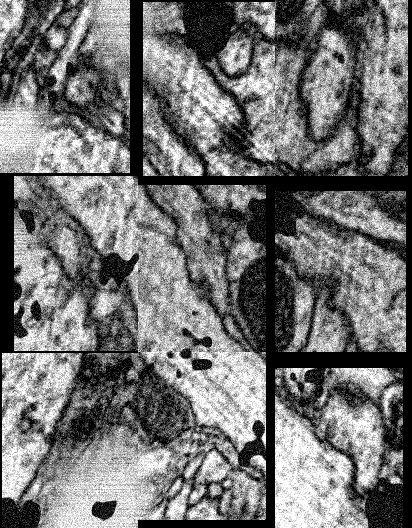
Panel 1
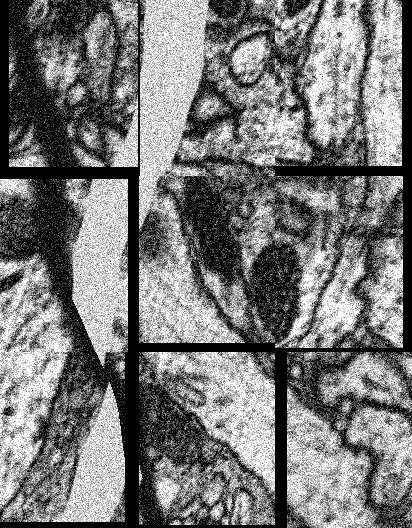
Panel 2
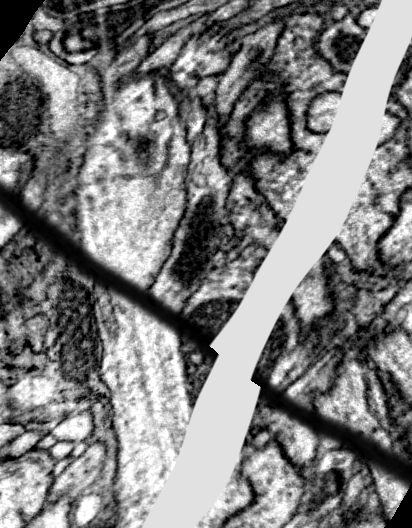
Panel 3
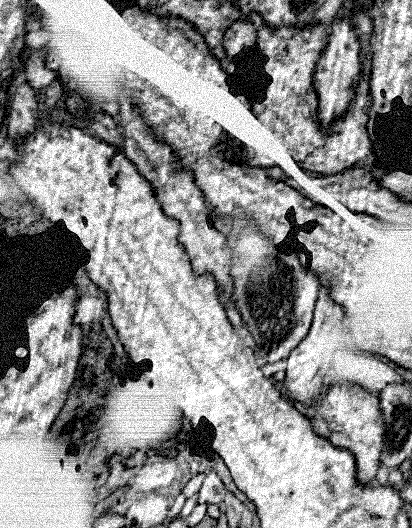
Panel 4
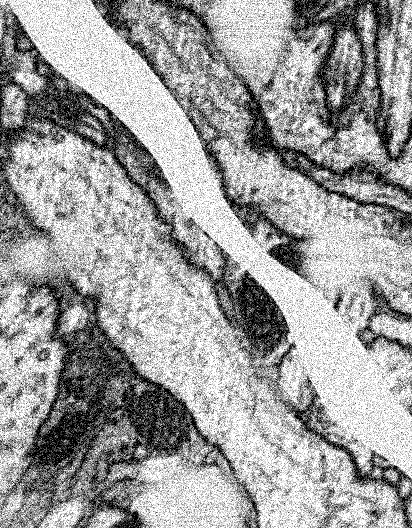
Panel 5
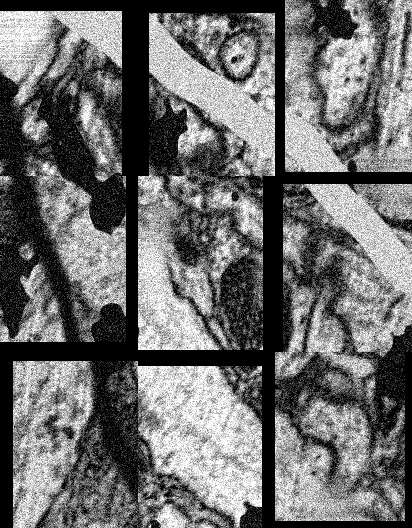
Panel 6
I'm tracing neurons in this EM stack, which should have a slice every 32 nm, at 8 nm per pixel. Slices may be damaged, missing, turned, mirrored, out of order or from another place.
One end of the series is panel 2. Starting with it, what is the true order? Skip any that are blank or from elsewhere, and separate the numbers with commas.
2, 3, 6, 1, 4, 5

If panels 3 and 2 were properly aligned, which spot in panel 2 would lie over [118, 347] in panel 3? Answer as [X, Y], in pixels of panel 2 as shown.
[210, 406]

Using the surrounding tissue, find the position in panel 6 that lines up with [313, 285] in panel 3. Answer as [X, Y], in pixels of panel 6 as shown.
[253, 216]

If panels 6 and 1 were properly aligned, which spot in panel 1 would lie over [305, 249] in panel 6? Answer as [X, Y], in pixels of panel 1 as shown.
[308, 242]

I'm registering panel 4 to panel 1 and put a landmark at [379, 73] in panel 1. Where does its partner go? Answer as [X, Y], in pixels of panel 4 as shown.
[387, 68]

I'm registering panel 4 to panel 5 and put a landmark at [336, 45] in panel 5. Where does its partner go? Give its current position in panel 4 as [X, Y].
[333, 45]

